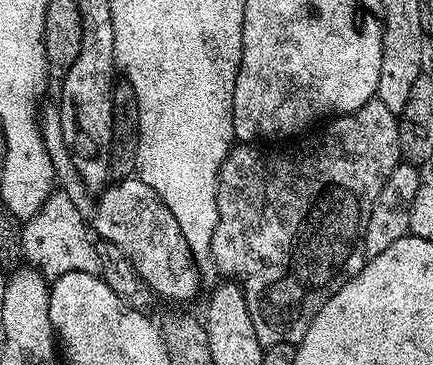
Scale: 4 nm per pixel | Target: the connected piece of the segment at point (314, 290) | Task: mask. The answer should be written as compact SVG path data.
M377 98L364 102L355 112L347 112L344 116L333 117L325 125L326 129L319 134L318 140L311 142L307 148L298 148L295 152L269 152L269 147L259 146L254 142L238 142L231 147L218 171L218 221L216 230L212 234L209 259L223 273L244 290L244 298L248 302L248 314L252 314L252 326L256 326L256 338L261 342L263 349L277 344L297 345L304 338L312 318L324 306L329 296L335 296L366 265L368 253L366 250L366 227L368 214L372 214L372 206L376 202L376 194L384 190L384 182L388 182L388 174L396 170L402 160L400 138L398 137L398 118L384 102Z

